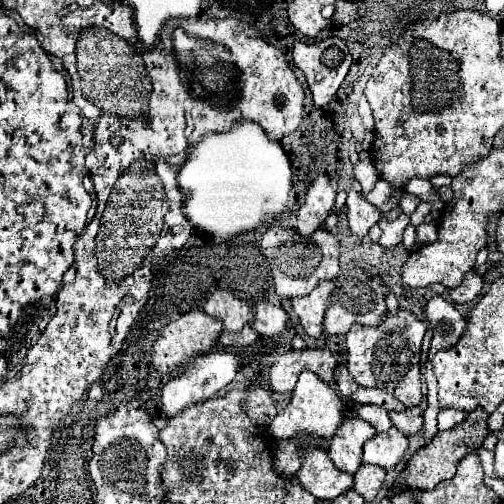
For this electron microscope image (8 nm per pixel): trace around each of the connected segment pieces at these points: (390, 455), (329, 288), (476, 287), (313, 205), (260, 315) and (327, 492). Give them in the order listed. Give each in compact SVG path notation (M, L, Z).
M390 427L388 431L376 433L372 439L364 443L362 463L376 465L388 471L400 463L406 449L408 449L408 439L396 427Z
M318 283L318 287L306 295L292 299L292 307L310 337L324 337L322 323L326 317L326 307L330 307L330 295L334 291L334 283Z
M468 271L466 279L462 281L462 285L450 291L450 299L454 303L470 303L470 301L474 301L480 295L482 285L484 285L482 277L478 273L474 273L474 271Z
M320 175L312 181L306 193L306 203L298 209L298 233L302 237L308 237L324 227L328 215L332 213L334 197L336 191L326 175Z
M260 302L253 306L253 310L252 327L256 333L260 333L262 337L272 337L272 335L284 333L284 329L288 325L288 313L282 311L282 307L268 302Z
M300 445L300 451L304 453L304 463L296 477L300 485L316 499L332 501L354 487L354 477L346 471L340 471L326 455L326 449Z

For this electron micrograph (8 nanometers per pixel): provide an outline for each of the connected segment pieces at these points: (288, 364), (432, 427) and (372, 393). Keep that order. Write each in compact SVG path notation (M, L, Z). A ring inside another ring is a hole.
M326 349L288 351L270 367L270 389L274 393L292 393L302 371L316 373L324 383L332 381L336 359Z
M430 357L426 361L426 371L424 371L424 381L426 381L426 389L428 389L428 409L424 411L423 429L425 432L425 441L428 445L437 434L437 416L438 416L438 383L436 383L436 375L432 371L432 363Z
M358 387L356 393L352 393L352 401L360 403L360 405L380 405L386 411L404 411L406 407L398 401L390 401L392 397L388 397L388 391L382 389L368 389L368 387Z

